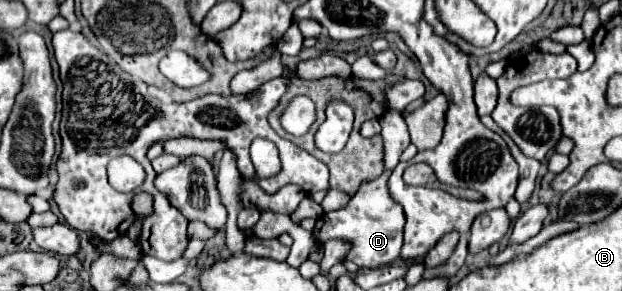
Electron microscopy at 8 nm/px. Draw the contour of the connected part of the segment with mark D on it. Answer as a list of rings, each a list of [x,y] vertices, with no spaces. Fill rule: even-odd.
[[[382,173],[376,181],[368,181],[368,185],[362,185],[360,193],[356,193],[346,207],[318,217],[314,227],[314,239],[318,245],[324,245],[328,239],[342,239],[350,243],[352,247],[346,259],[354,261],[358,267],[376,269],[394,263],[402,249],[404,211],[392,201],[392,197],[388,197],[388,177],[390,173]]]

